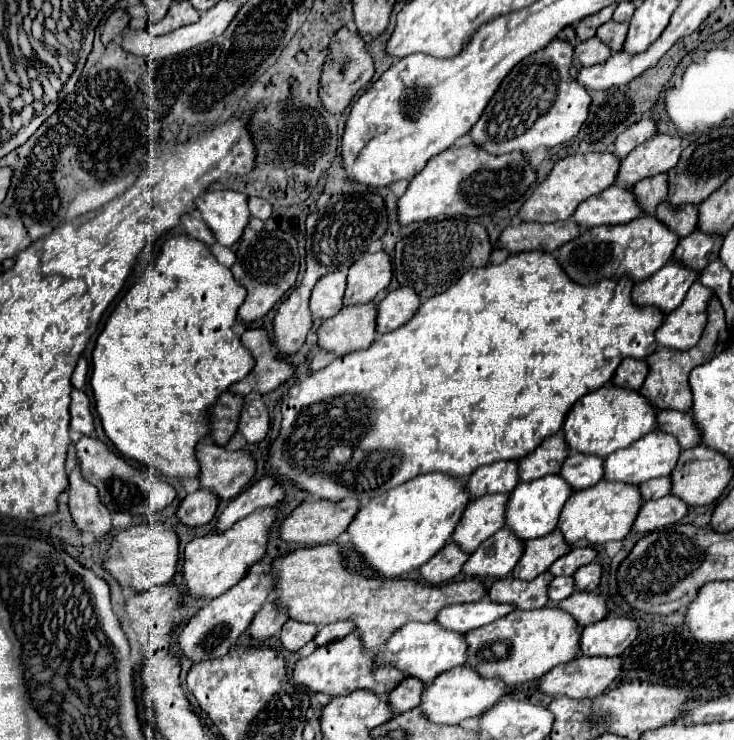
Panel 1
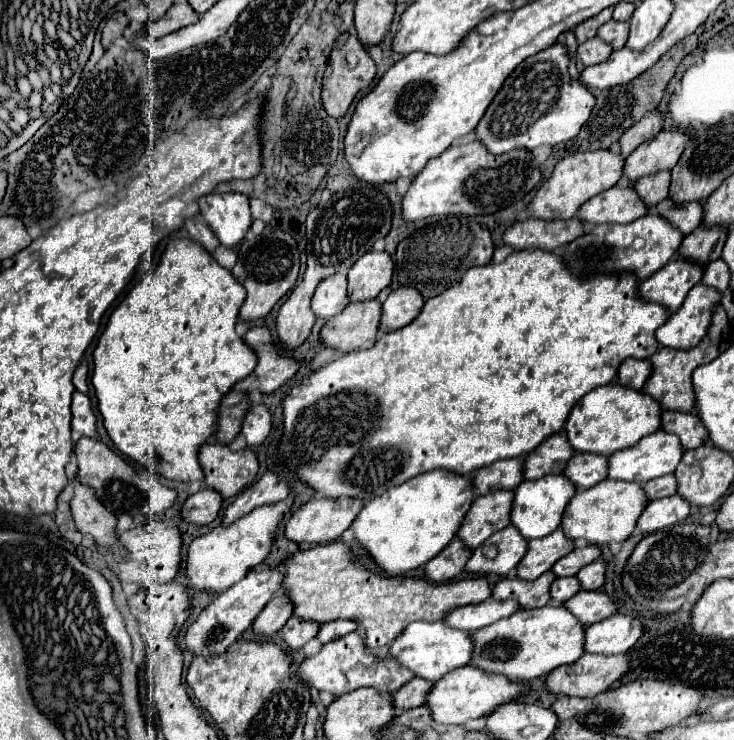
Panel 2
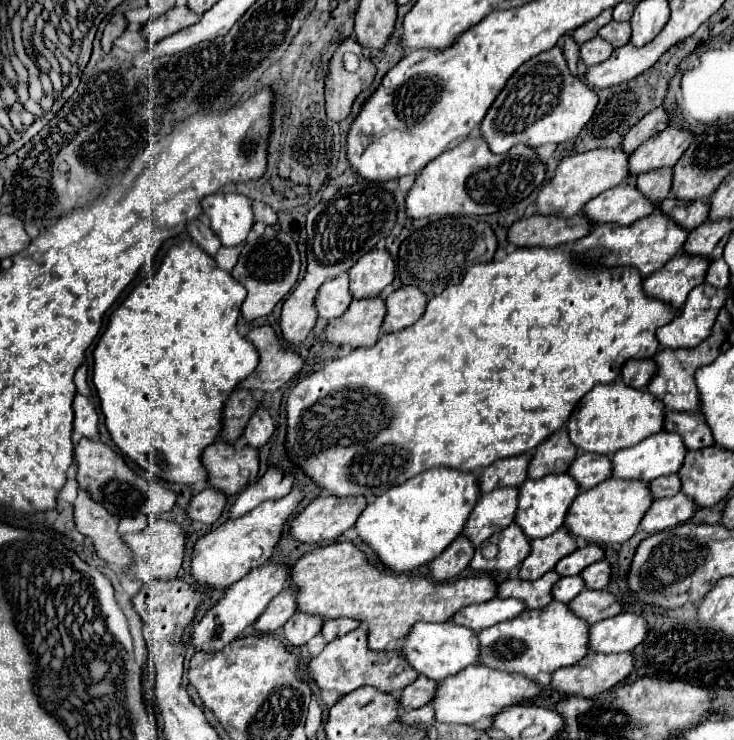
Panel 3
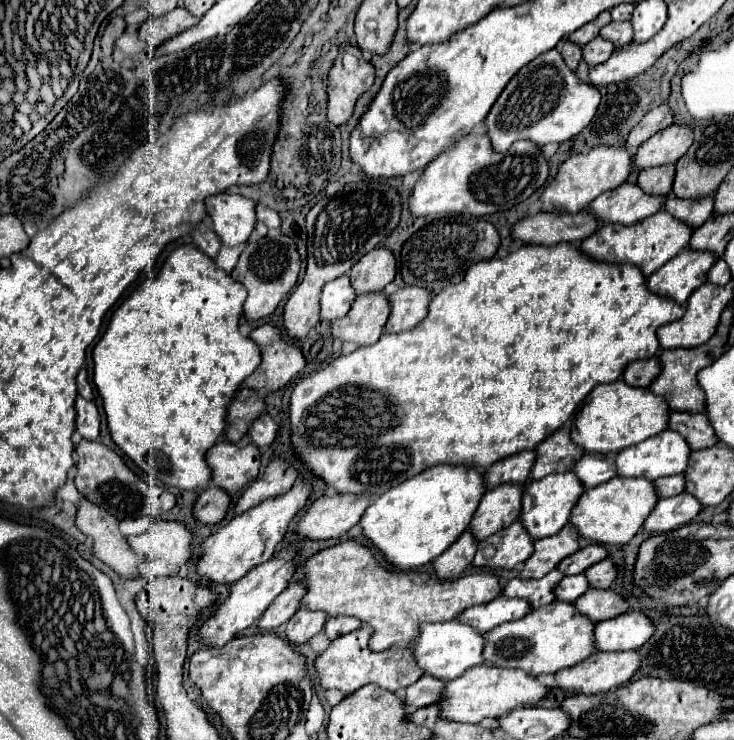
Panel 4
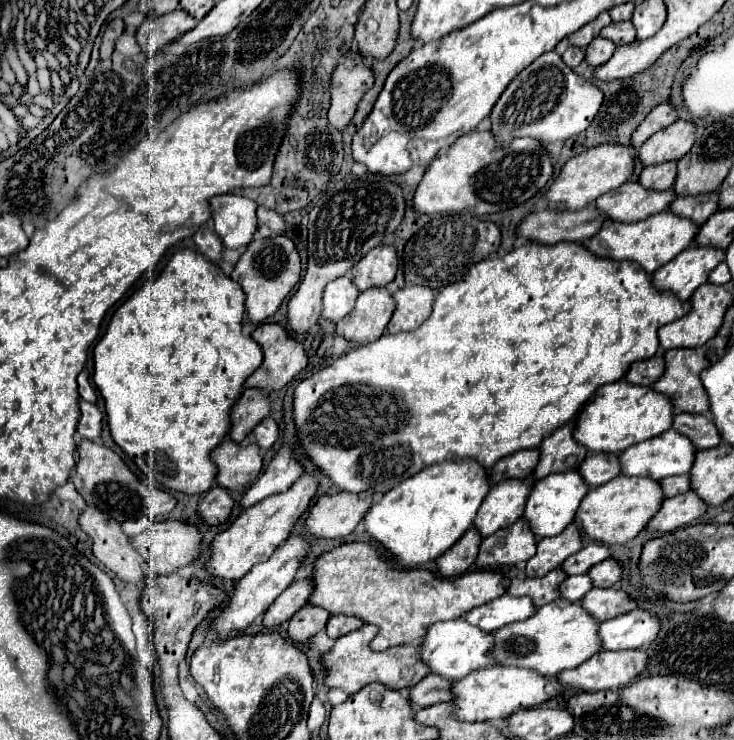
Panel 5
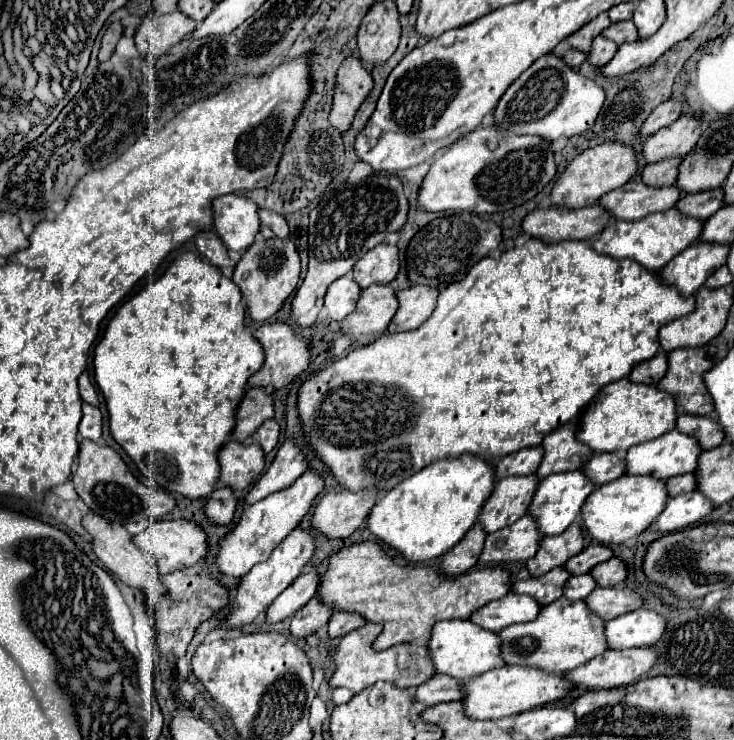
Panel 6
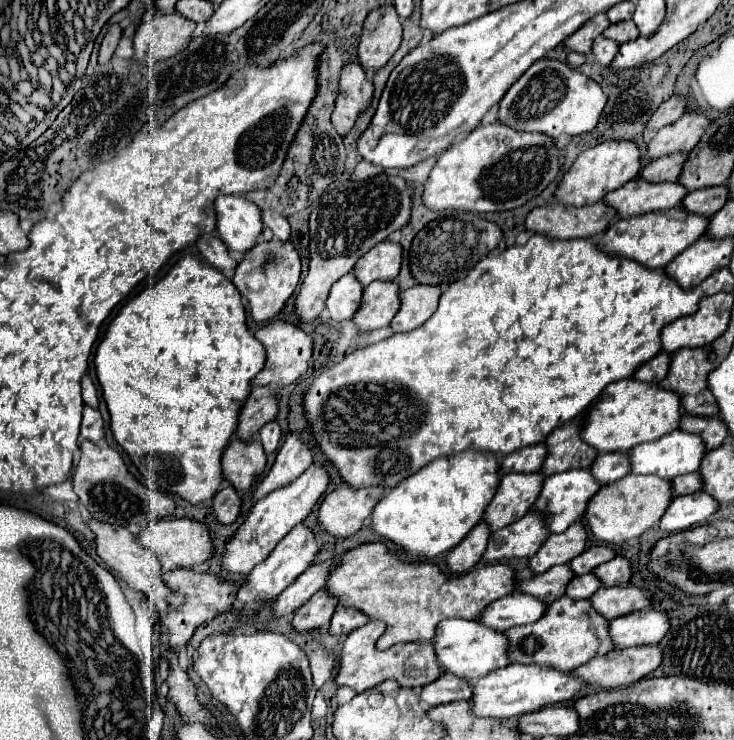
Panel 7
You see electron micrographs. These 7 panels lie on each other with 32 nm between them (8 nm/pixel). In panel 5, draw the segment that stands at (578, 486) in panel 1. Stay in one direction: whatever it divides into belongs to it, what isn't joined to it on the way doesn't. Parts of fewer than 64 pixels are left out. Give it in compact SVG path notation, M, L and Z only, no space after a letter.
M590 454L576 470L588 486L600 486L620 474L618 454Z

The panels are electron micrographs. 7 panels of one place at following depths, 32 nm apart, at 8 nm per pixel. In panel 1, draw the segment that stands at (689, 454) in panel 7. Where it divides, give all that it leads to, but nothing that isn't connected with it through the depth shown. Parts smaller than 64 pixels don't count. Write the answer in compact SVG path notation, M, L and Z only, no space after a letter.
M662 430L650 432L650 434L642 436L642 438L638 438L636 442L632 442L628 448L612 452L604 460L604 478L614 480L614 482L640 484L644 480L668 476L672 472L672 468L676 466L678 456L680 456L680 446L678 446L678 440L672 434L666 434Z

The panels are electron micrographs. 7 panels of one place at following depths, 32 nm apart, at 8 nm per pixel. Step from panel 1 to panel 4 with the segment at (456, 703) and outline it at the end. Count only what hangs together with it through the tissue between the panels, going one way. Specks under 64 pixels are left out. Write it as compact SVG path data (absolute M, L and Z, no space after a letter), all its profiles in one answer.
M472 666L462 676L448 680L442 698L436 702L440 708L442 720L452 722L466 722L476 724L484 718L498 718L512 708L518 706L532 706L540 698L544 698L548 688L540 684L534 676L522 670L508 670L508 668L494 668L494 666Z

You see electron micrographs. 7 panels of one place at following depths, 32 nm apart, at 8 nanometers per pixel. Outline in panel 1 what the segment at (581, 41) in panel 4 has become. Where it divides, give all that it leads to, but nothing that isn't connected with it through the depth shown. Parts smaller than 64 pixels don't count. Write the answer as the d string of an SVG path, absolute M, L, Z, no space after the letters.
M610 6L608 10L604 8L604 10L600 10L600 12L592 14L592 16L582 18L582 20L576 24L576 36L578 36L580 40L588 40L588 38L592 38L592 36L596 34L596 28L598 28L600 24L606 22L606 20L602 20L602 18L610 18L612 12L614 12L614 8Z

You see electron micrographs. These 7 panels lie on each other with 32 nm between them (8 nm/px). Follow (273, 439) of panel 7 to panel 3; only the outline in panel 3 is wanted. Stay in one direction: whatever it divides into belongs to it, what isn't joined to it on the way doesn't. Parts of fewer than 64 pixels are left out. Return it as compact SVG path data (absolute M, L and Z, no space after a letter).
M258 406L244 428L244 436L248 440L248 446L254 446L254 448L264 446L270 440L272 432L274 432L274 422L272 422L268 410L264 406Z

